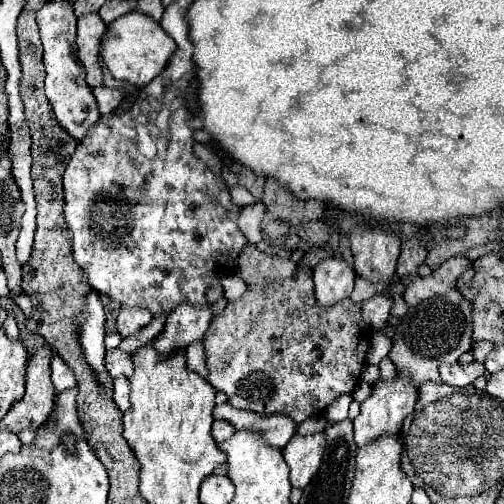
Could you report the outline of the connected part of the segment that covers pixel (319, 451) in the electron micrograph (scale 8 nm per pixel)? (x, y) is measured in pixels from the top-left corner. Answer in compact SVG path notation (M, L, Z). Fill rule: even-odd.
M325 432L309 436L293 436L283 448L283 458L291 470L291 486L305 488L321 466L325 452Z

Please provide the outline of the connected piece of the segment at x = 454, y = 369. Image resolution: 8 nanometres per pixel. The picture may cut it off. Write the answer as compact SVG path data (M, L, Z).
M471 362L471 364L443 364L439 368L441 380L449 386L459 386L465 388L469 386L477 376L485 374L485 368L481 362Z

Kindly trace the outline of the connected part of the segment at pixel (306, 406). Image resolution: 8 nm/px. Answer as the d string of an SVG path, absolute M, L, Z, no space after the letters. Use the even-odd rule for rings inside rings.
M299 264L297 272L279 284L247 284L247 292L237 300L229 300L225 310L211 320L203 336L209 366L207 380L225 392L235 408L259 414L283 412L301 424L311 416L321 416L337 396L353 392L365 366L371 334L371 328L361 320L361 306L351 298L321 308L315 298L313 270Z

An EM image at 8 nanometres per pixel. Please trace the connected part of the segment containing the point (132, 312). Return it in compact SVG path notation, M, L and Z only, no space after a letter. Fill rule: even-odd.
M121 306L119 316L117 316L117 332L125 338L137 330L141 330L143 326L147 326L153 320L153 314L143 306Z

